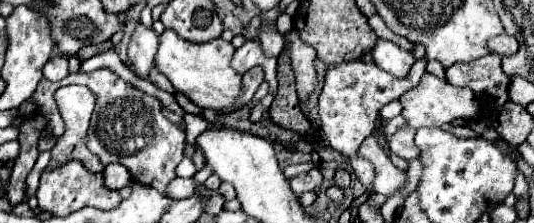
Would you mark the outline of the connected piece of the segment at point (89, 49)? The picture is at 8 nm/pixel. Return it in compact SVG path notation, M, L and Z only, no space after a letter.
M110 40L100 43L100 44L97 44L97 45L87 45L85 47L82 47L79 50L77 55L81 61L84 61L98 53L108 51L112 47L113 47L113 44Z

